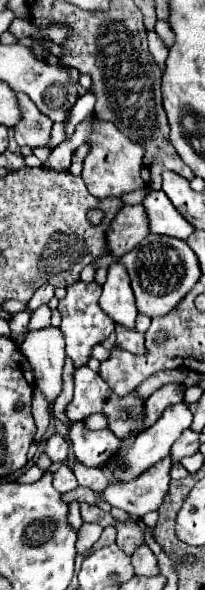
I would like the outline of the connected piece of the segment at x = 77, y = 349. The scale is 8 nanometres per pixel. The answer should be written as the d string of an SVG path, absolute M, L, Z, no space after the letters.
M74 282L66 288L66 296L60 300L58 310L62 314L62 324L60 330L64 334L66 340L66 356L70 356L74 360L74 366L86 366L88 360L92 358L92 348L96 344L102 344L112 332L114 332L114 322L100 310L98 306L98 298L100 298L100 286L96 282Z

